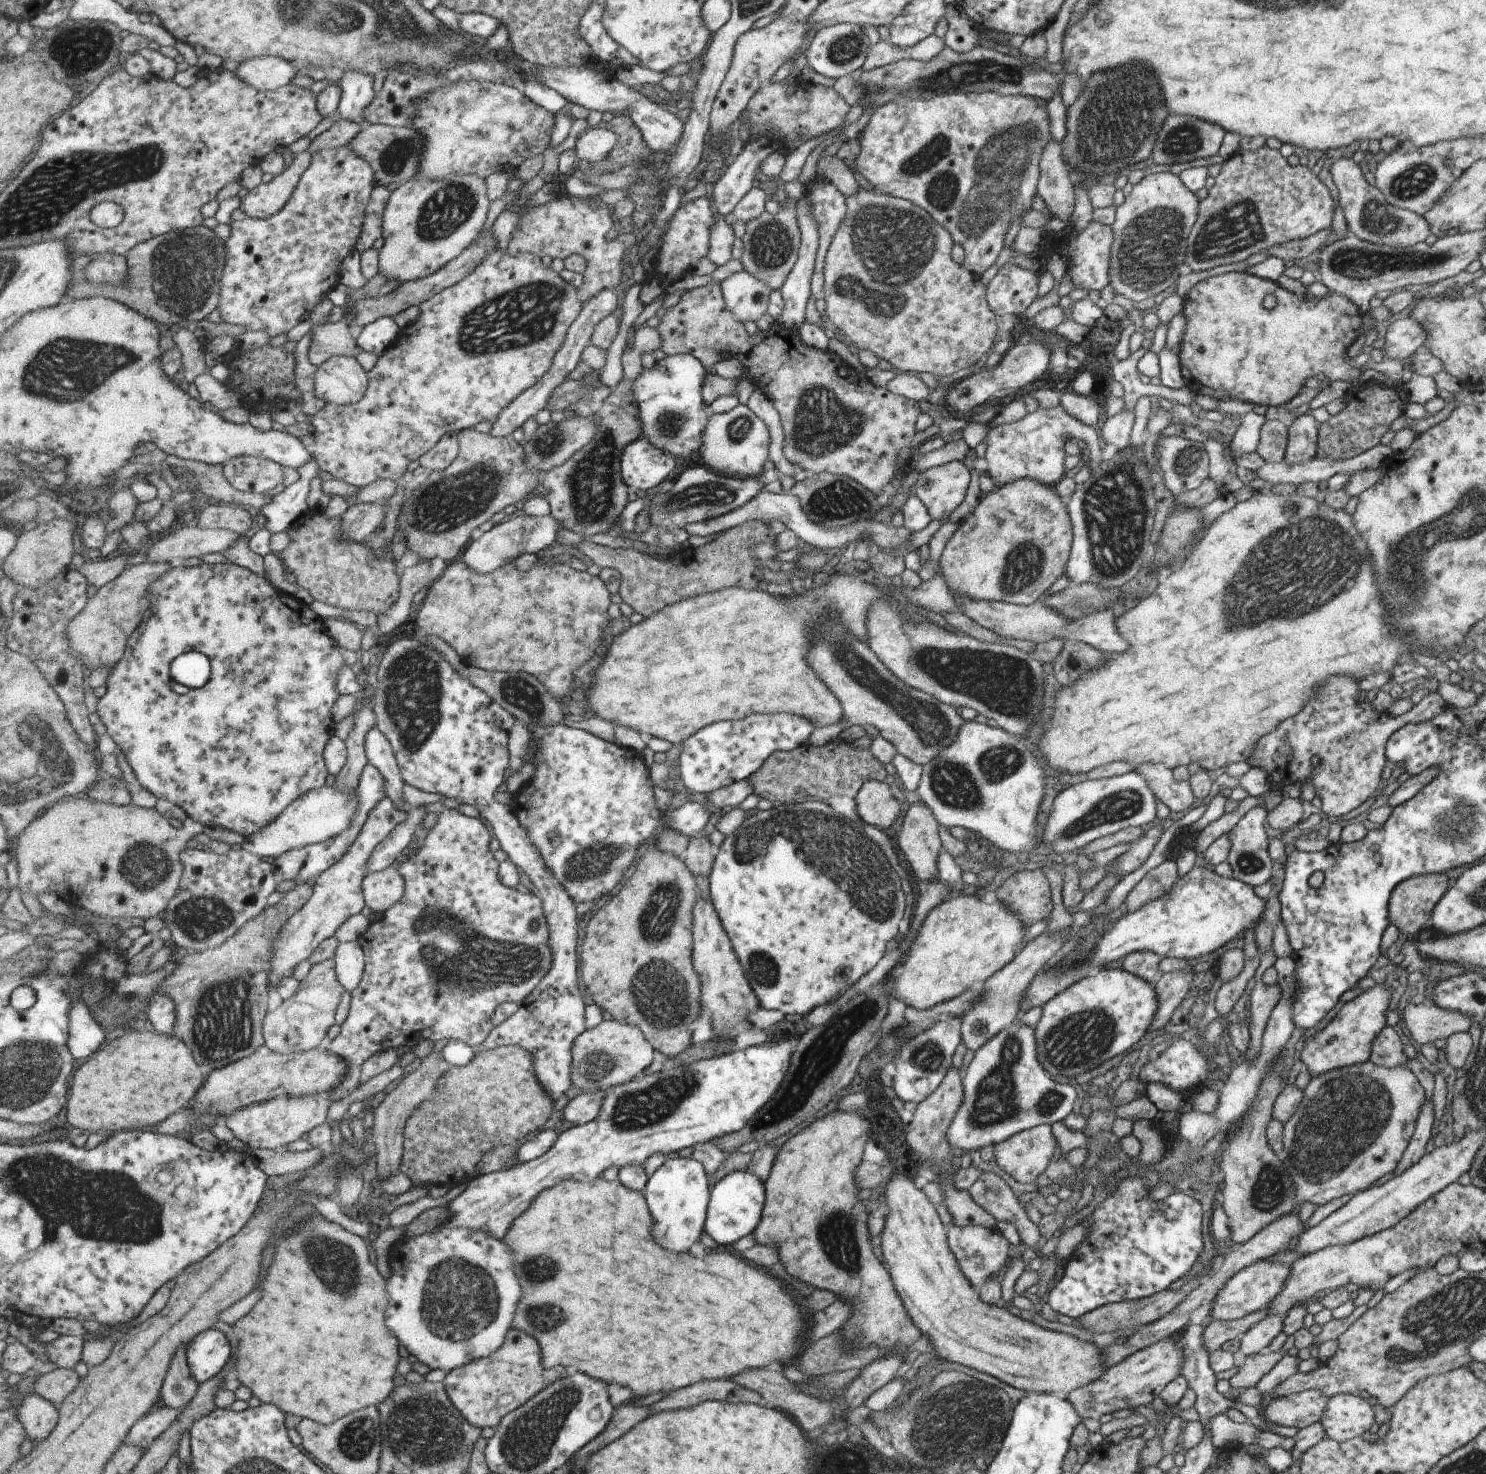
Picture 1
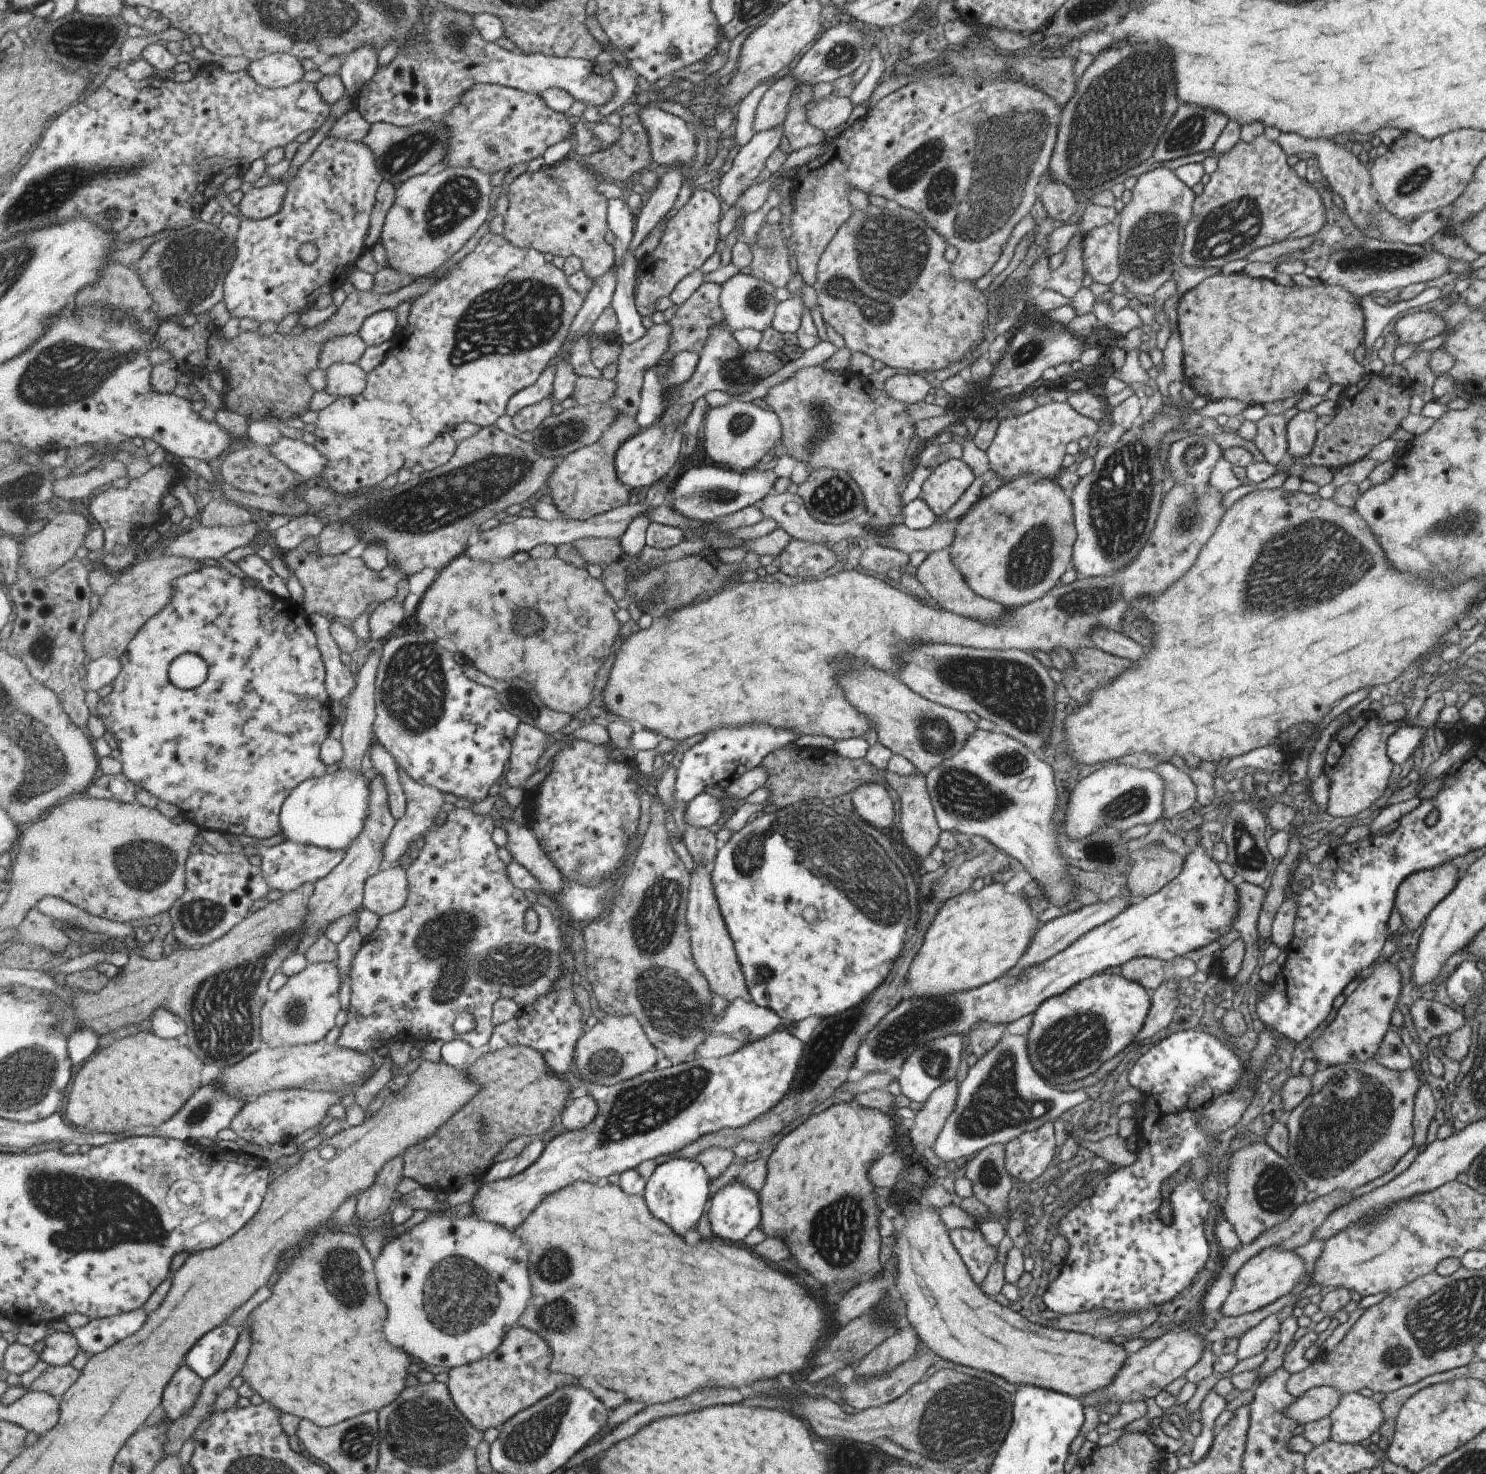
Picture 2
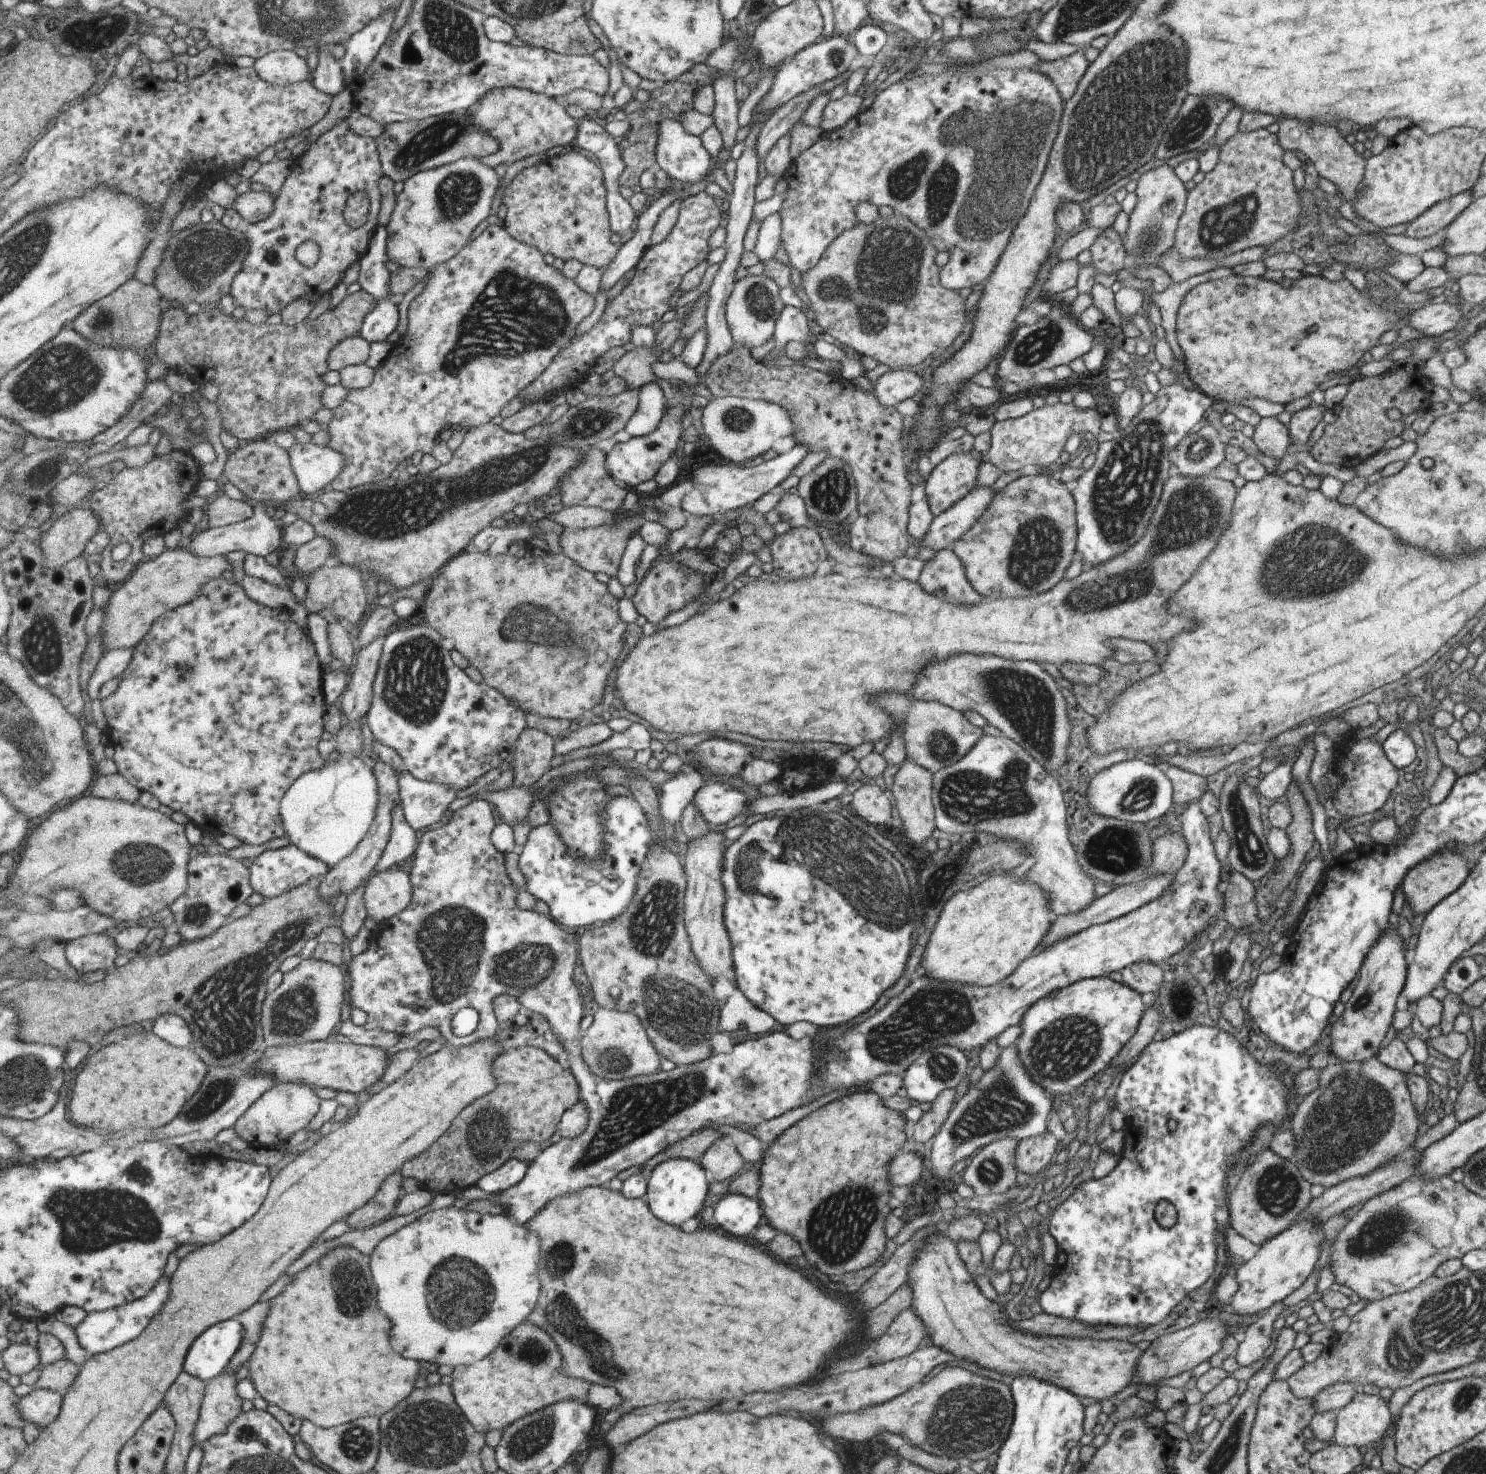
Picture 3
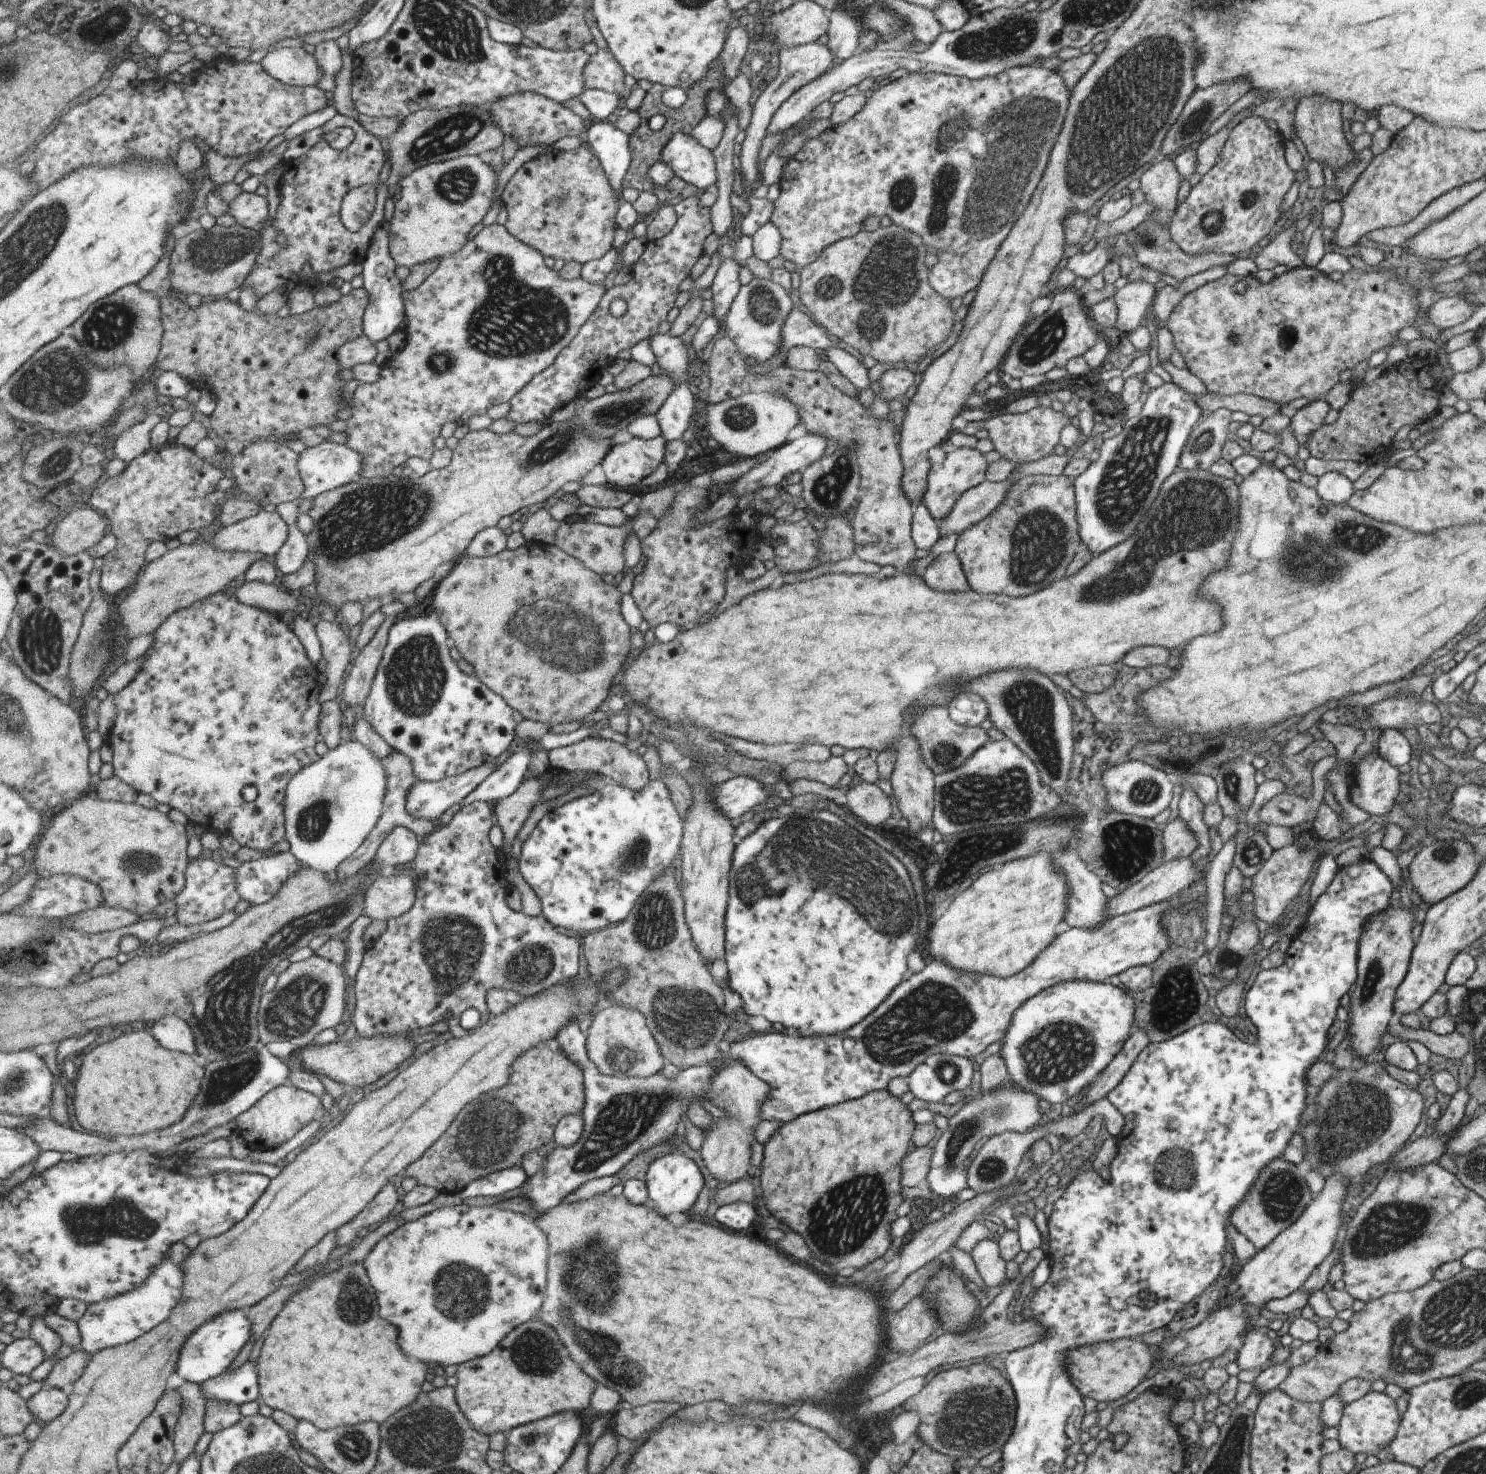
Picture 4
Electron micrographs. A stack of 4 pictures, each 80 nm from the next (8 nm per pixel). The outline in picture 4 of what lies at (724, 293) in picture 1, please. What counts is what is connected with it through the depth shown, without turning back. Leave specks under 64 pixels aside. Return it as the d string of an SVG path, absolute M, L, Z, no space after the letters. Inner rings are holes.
M753 277L748 284L740 285L732 298L724 318L724 333L745 358L755 358L755 364L760 363L776 353L781 325L791 308L788 292L782 286L770 279Z

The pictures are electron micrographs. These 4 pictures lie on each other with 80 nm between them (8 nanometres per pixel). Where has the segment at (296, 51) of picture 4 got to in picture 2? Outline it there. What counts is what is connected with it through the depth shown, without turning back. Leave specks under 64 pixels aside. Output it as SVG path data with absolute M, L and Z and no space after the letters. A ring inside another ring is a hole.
M273 53L254 60L247 72L260 85L272 89L291 86L305 76L300 59L289 53Z

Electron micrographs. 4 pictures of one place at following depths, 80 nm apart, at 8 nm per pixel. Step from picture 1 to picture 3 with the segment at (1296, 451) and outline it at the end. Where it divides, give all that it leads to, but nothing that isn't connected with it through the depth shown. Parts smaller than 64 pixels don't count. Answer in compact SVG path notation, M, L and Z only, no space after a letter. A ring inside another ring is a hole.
M1311 403L1308 407L1294 412L1286 426L1288 438L1294 447L1302 449L1309 441L1315 425L1325 411L1323 406Z

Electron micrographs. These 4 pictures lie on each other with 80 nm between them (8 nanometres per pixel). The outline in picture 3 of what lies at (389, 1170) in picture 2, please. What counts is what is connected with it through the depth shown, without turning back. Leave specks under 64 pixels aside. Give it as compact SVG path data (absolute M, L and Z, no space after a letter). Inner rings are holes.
M401 1170L388 1176L379 1187L377 1194L350 1214L348 1223L351 1230L354 1230L353 1228L368 1229L389 1219L393 1210L397 1208L399 1192L404 1181Z

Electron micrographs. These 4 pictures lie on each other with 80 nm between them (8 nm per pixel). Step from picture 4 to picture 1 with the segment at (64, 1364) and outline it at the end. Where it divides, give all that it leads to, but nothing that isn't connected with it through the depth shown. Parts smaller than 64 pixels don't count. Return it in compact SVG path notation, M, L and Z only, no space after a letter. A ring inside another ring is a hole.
M59 1367L41 1376L34 1386L33 1392L37 1392L60 1408L62 1402L77 1390L81 1381L82 1378L76 1370Z

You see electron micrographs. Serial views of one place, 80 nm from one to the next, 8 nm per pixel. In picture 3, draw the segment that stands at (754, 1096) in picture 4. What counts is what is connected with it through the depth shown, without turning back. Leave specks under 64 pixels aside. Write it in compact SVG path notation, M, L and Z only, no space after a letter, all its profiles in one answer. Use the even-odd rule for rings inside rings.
M723 1136L715 1141L699 1160L716 1182L727 1181L729 1177L733 1178L733 1174L741 1168L741 1162L743 1162L739 1153Z

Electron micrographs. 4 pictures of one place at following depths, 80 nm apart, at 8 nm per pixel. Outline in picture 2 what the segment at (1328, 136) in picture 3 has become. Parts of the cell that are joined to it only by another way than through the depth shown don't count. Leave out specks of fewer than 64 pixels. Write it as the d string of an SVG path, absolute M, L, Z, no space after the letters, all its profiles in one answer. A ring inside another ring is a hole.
M1279 133L1275 142L1287 156L1307 151L1317 156L1319 170L1325 177L1328 186L1343 201L1344 214L1364 237L1386 243L1422 245L1435 232L1443 230L1446 226L1450 215L1450 205L1443 209L1426 212L1414 219L1400 219L1391 214L1378 203L1373 190L1370 189L1370 174L1364 164L1359 163L1357 157L1352 153L1338 148L1331 139L1304 139L1293 133Z

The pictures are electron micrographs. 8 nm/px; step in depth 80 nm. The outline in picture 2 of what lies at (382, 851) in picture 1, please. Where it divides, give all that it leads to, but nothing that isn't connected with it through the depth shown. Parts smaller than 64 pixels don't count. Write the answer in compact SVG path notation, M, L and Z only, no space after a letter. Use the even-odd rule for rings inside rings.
M401 766L398 767L408 798L408 807L406 813L398 820L388 842L385 843L383 864L388 866L396 864L396 861L407 852L409 844L435 824L445 804L443 791L413 780Z

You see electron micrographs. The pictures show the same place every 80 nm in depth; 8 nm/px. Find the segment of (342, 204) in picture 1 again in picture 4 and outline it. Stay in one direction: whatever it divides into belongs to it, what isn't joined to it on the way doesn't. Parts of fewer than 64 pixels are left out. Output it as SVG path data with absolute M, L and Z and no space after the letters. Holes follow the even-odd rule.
M336 114L329 122L322 126L325 132L331 132L333 128L338 126L349 126L355 134L351 144L343 150L336 150L322 138L318 143L315 143L305 154L291 159L286 162L285 172L281 180L282 199L276 215L257 229L259 232L259 242L261 242L261 248L259 248L259 254L257 254L256 263L253 270L248 274L243 287L250 286L256 295L257 300L259 298L265 298L267 294L279 290L279 288L287 288L290 291L295 285L305 286L309 282L318 283L320 289L326 284L321 282L321 276L325 272L333 272L335 268L339 270L341 266L347 266L351 262L360 262L367 256L368 250L372 246L373 235L379 230L380 226L385 222L385 202L390 197L392 188L389 186L388 181L380 185L377 190L377 203L372 213L371 218L364 224L364 226L356 232L347 230L347 226L341 224L341 204L343 204L343 198L347 196L349 190L361 186L361 184L377 184L381 180L381 170L385 166L385 150L382 139L369 134L365 127L355 118ZM283 234L286 237L284 244L279 244L275 241L274 236ZM303 264L311 266L311 274L308 279L303 277Z

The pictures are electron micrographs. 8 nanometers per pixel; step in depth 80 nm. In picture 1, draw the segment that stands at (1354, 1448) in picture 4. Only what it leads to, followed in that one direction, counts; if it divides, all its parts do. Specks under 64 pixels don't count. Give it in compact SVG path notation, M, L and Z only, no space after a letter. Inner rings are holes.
M1351 1392L1329 1397L1318 1420L1325 1436L1337 1442L1360 1437L1373 1422L1371 1405Z

